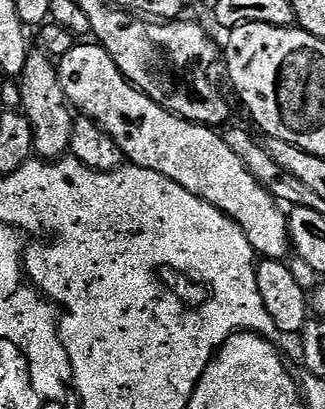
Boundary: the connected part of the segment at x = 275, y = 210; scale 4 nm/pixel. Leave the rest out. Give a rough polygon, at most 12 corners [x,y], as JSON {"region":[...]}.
{"region":[[97,42],[56,64],[131,164],[222,211],[262,259],[287,212],[215,128],[156,105]]}

